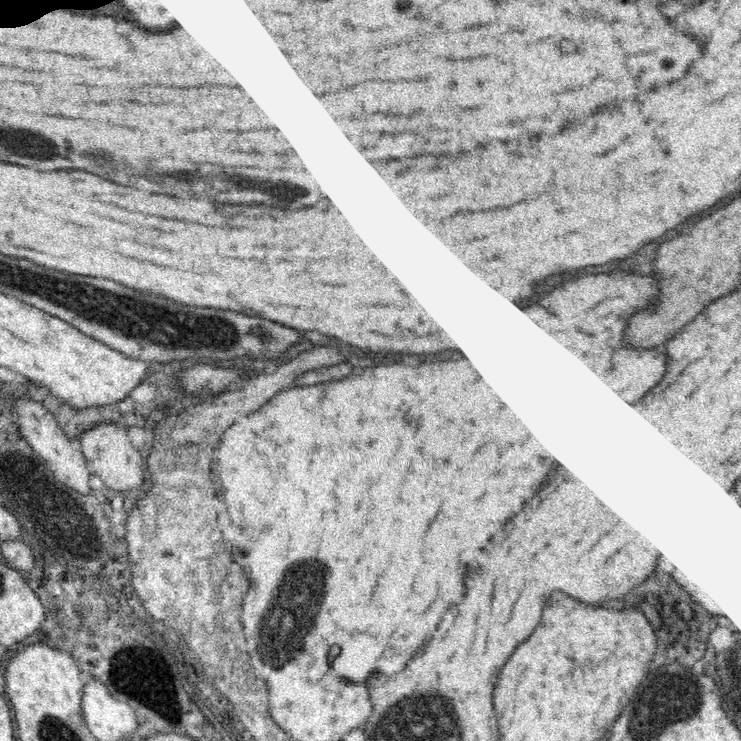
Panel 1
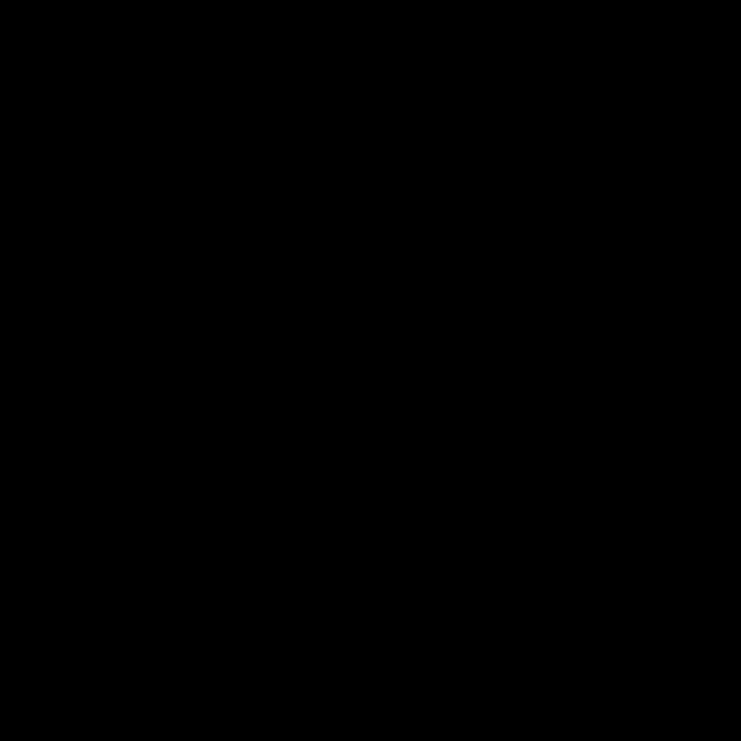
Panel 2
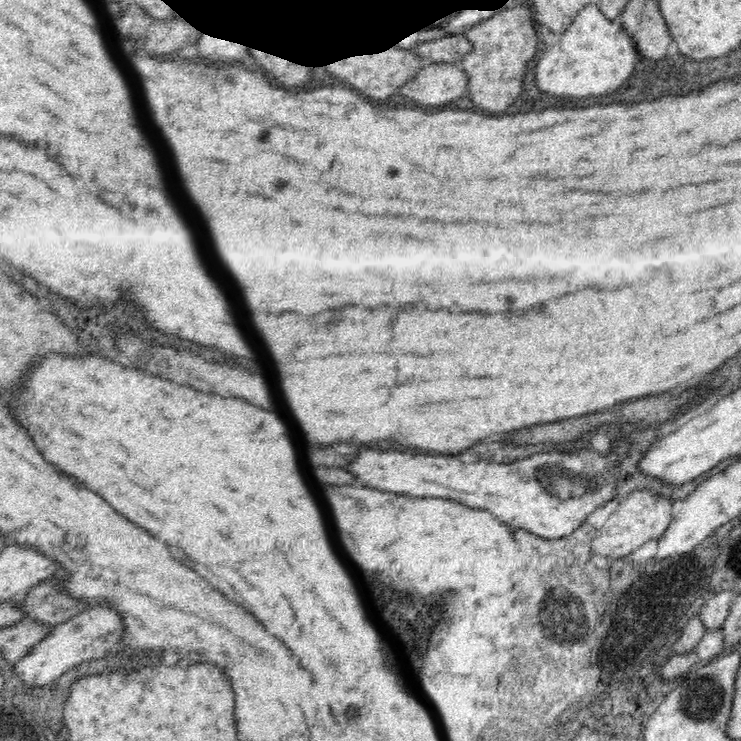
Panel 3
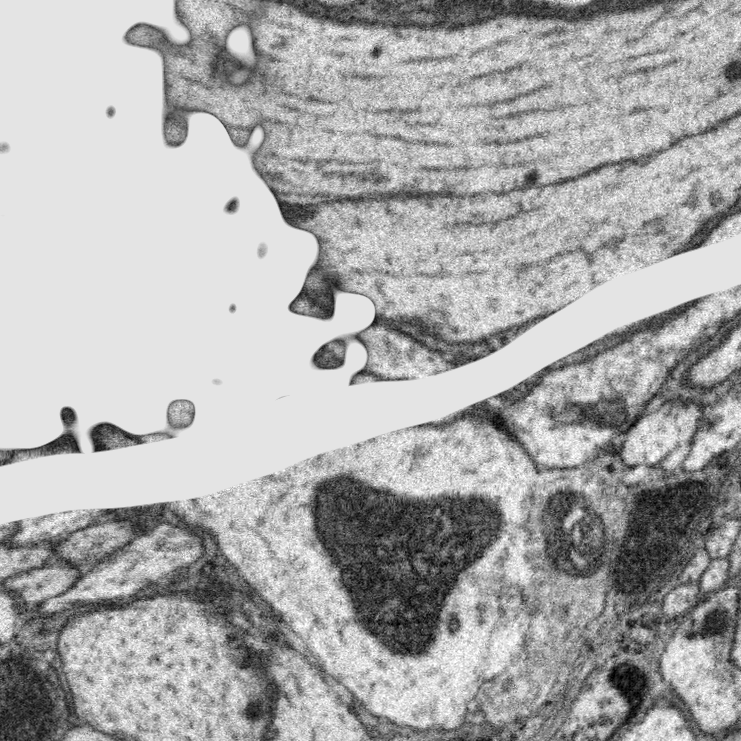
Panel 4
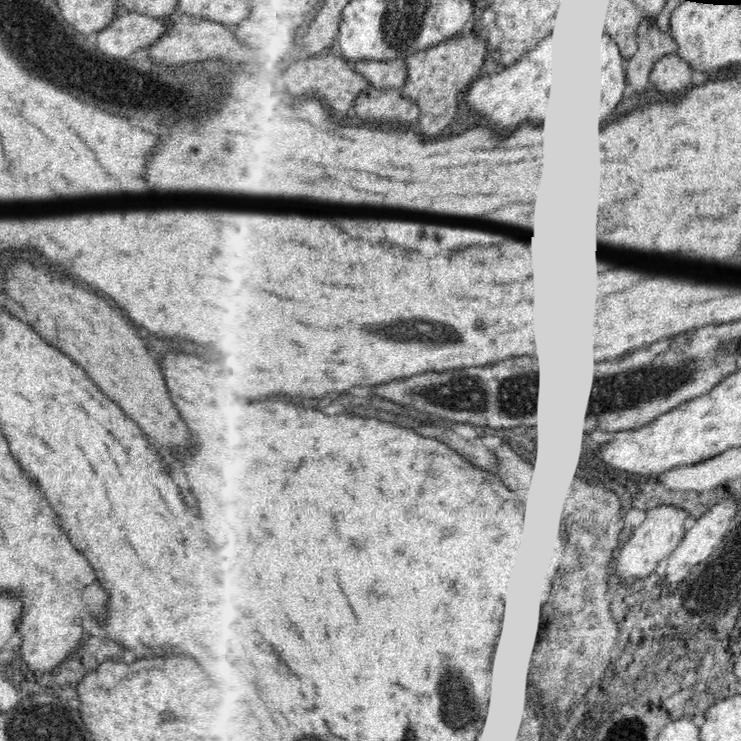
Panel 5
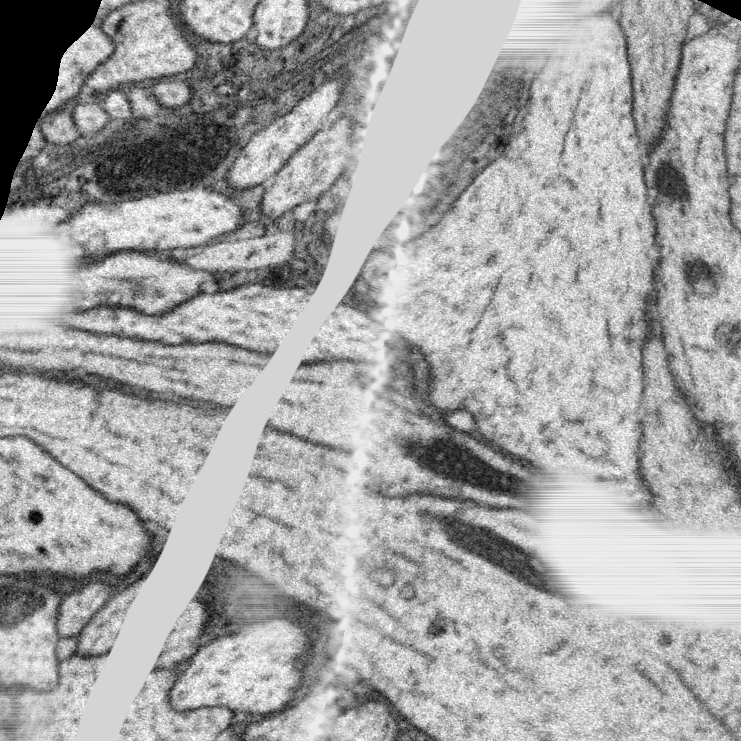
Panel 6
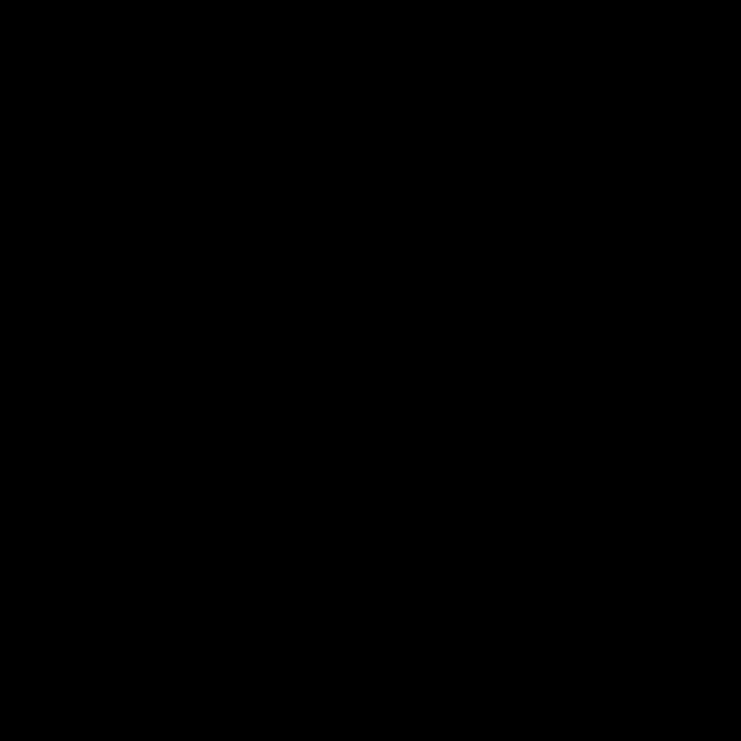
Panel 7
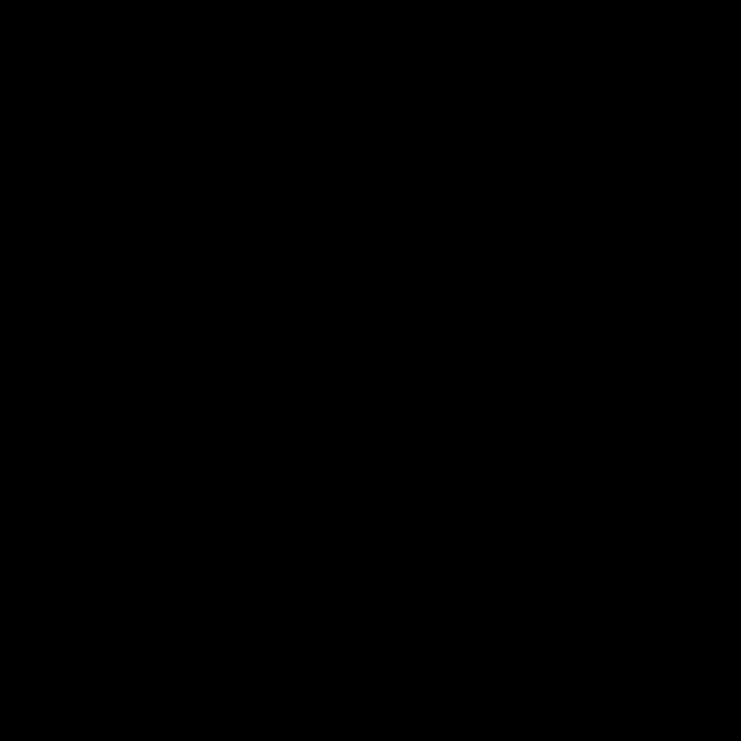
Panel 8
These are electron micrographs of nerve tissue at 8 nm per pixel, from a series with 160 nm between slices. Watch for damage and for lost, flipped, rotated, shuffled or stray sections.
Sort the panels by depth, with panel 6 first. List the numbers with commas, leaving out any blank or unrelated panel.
6, 5, 1, 3, 4

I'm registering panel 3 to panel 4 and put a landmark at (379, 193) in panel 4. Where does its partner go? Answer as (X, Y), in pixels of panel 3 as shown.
(389, 303)

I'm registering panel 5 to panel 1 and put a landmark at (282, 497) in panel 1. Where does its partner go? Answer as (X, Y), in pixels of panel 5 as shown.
(466, 563)

